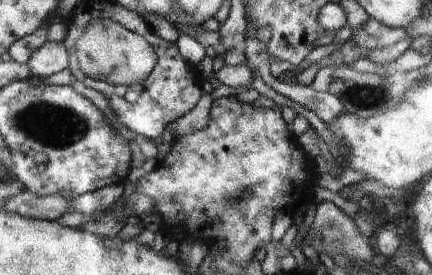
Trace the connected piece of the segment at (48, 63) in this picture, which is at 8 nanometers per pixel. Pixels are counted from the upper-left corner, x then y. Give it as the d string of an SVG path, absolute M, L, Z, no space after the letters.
M48 41L41 50L33 54L28 63L36 76L49 78L57 72L71 68L71 54L65 42Z

